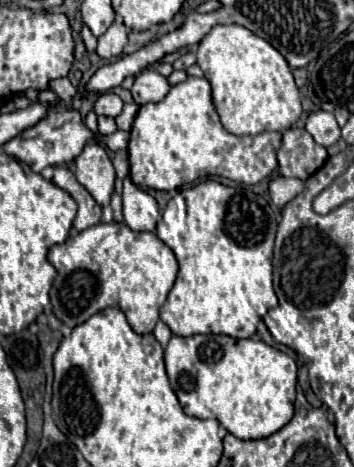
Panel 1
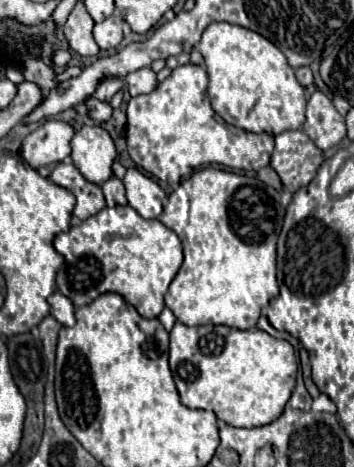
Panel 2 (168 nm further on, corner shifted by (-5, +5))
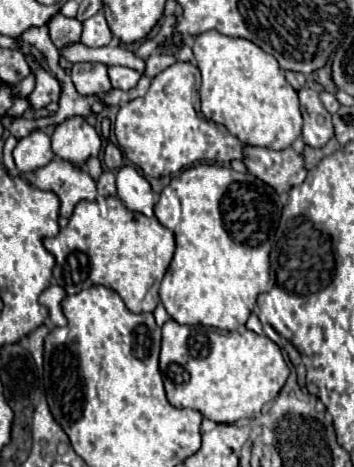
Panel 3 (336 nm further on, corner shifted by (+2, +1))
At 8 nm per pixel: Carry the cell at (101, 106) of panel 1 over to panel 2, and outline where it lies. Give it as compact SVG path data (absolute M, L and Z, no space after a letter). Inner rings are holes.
M104 77L104 79L98 83L98 87L96 87L96 91L94 91L94 97L100 99L100 101L110 101L110 99L114 97L114 93L122 91L124 87L126 87L124 79L120 79L120 77Z

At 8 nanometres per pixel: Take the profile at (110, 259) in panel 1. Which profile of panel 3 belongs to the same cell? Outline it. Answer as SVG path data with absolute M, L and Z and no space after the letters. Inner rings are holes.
M107 197L97 201L81 201L77 203L69 225L59 231L59 235L45 239L45 249L53 253L55 257L55 269L53 269L53 283L65 289L67 295L77 295L83 289L89 289L93 285L105 285L113 291L117 291L133 313L151 313L159 303L159 285L165 277L165 271L173 259L175 253L175 239L173 233L163 227L155 217L145 217L141 213L131 213L121 199Z

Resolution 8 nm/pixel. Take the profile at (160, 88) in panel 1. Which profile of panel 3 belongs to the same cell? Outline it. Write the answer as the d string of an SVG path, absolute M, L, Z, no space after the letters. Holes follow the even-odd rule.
M117 65L117 67L109 67L109 79L111 79L113 89L129 91L129 89L133 89L137 85L137 81L141 79L141 75L135 69Z

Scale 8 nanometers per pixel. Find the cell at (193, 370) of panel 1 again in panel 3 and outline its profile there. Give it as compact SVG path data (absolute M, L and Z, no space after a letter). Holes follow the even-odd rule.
M169 319L163 325L159 369L163 375L167 399L173 407L195 409L203 417L217 423L235 423L243 417L253 417L253 413L261 411L261 407L267 401L279 395L281 387L289 377L289 367L283 359L281 349L267 335L257 335L249 329L221 331L221 329L209 329L203 325L189 327L189 325L179 325L173 319Z

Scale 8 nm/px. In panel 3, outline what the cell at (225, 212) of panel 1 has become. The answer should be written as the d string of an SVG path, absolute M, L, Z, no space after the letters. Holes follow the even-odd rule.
M197 165L172 178L160 194L154 214L171 229L176 242L175 257L159 289L159 299L169 317L181 325L207 325L225 331L243 327L255 307L257 295L273 287L269 255L281 215L279 195L253 175L237 173L231 167Z

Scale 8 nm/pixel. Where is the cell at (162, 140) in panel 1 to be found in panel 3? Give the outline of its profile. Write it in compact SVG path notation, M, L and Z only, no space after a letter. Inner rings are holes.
M177 61L153 77L149 91L143 97L121 105L115 121L117 143L127 159L147 177L177 175L199 161L223 165L227 161L243 159L243 143L237 137L227 137L215 123L197 115L193 105L197 85L199 69L193 63Z

